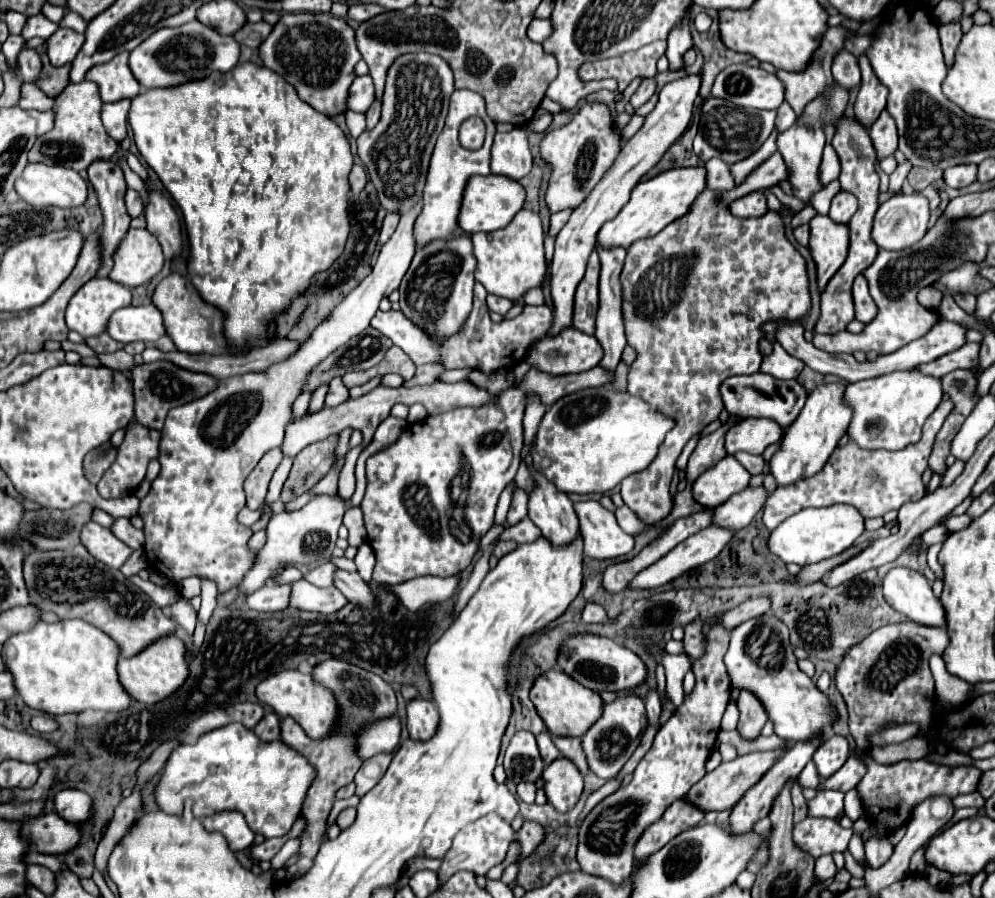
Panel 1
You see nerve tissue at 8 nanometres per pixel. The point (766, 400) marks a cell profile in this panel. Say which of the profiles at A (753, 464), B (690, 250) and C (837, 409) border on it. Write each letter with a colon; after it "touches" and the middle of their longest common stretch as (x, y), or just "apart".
A: apart
B: touches (730, 377)
C: touches (799, 413)

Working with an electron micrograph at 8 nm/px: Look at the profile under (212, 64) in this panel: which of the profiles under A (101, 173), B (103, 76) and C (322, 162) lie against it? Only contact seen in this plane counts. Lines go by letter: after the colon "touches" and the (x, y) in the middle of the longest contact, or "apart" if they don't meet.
A: apart
B: touches (132, 73)
C: touches (191, 79)

